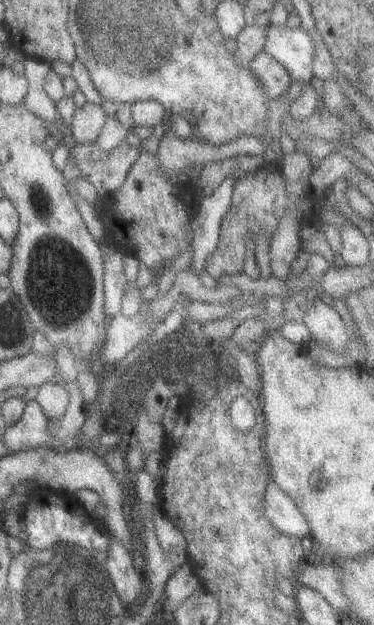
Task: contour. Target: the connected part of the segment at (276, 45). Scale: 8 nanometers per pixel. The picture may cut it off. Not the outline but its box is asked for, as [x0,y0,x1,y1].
[263,24,314,82]

